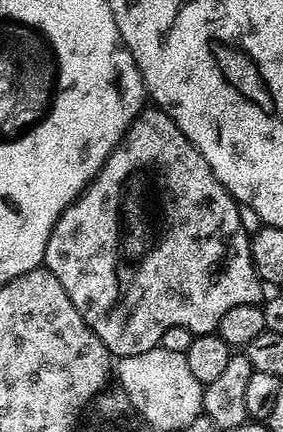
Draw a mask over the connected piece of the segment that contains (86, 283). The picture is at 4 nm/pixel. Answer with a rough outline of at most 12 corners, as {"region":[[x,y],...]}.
{"region":[[145,107],[43,265],[116,358],[264,300],[241,206]]}

